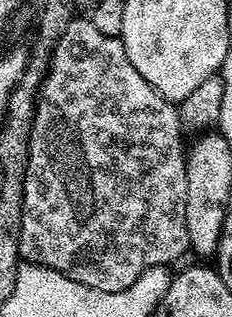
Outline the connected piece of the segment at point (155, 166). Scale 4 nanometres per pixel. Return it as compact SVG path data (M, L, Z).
M75 19L66 28L66 33L62 35L60 42L56 44L53 50L51 61L48 63L47 76L43 80L43 85L39 89L39 97L36 100L36 114L33 119L33 127L29 137L29 165L26 167L26 175L24 176L24 200L22 202L22 223L20 224L20 256L25 262L33 265L44 265L48 269L58 271L62 275L66 275L70 279L74 279L74 283L82 283L91 289L98 291L122 291L126 287L130 287L139 279L139 277L150 267L162 265L171 266L171 261L176 261L185 252L189 252L188 231L186 229L186 141L180 138L182 134L182 126L180 123L180 110L173 102L165 99L162 95L158 95L158 91L154 91L154 87L150 87L150 83L146 83L146 79L142 79L142 75L138 75L138 71L134 71L134 63L130 63L130 59L124 50L124 42L119 37L107 37L102 35L102 31L98 31L98 27L94 27L91 19Z

